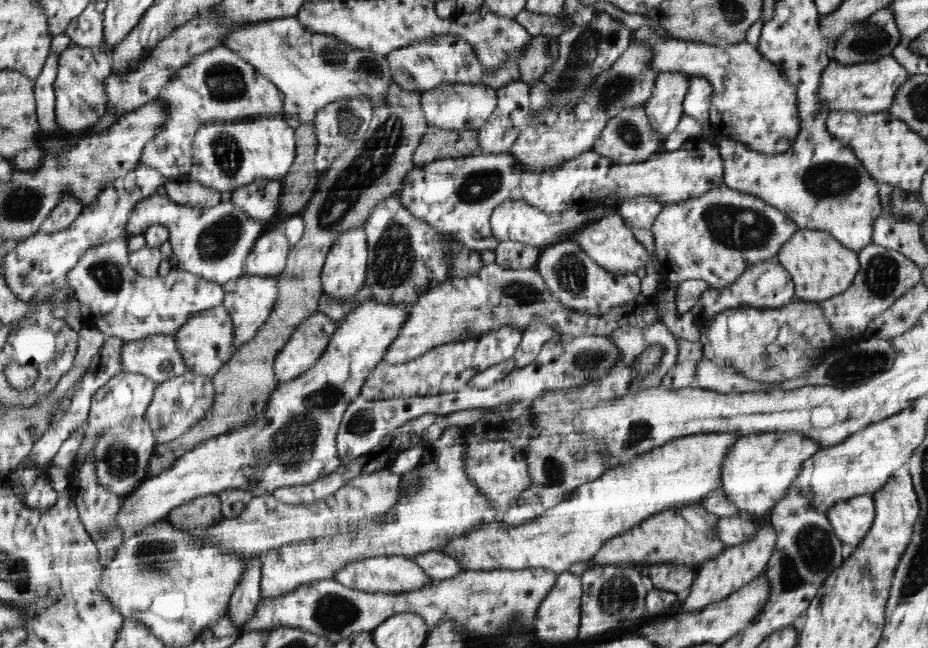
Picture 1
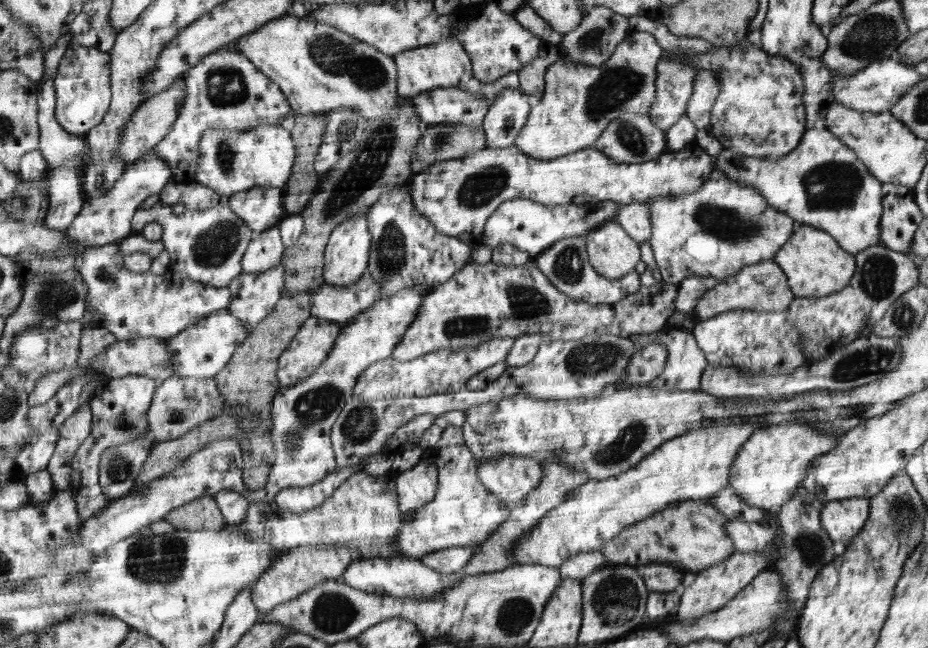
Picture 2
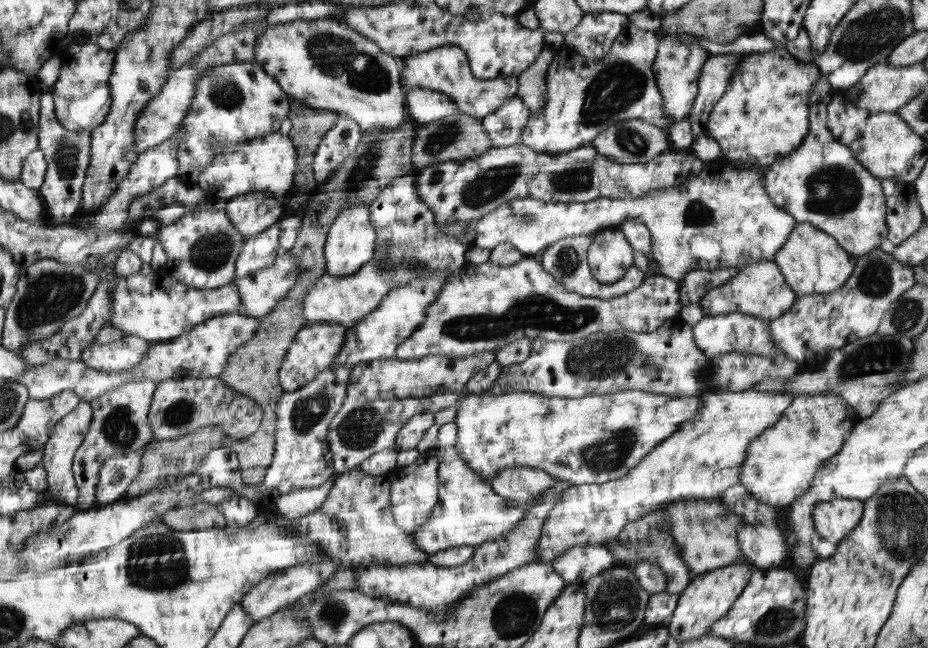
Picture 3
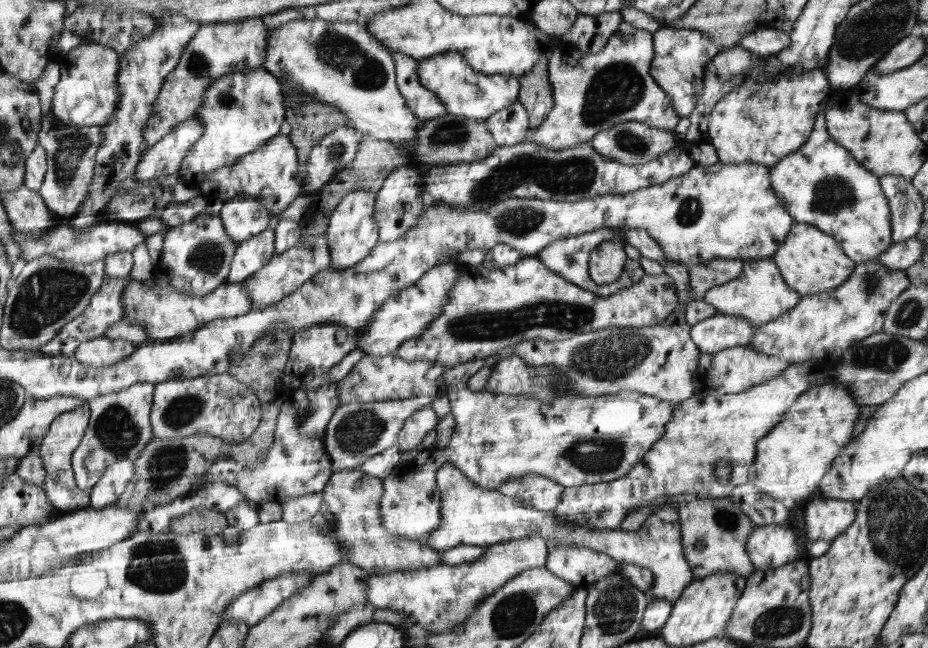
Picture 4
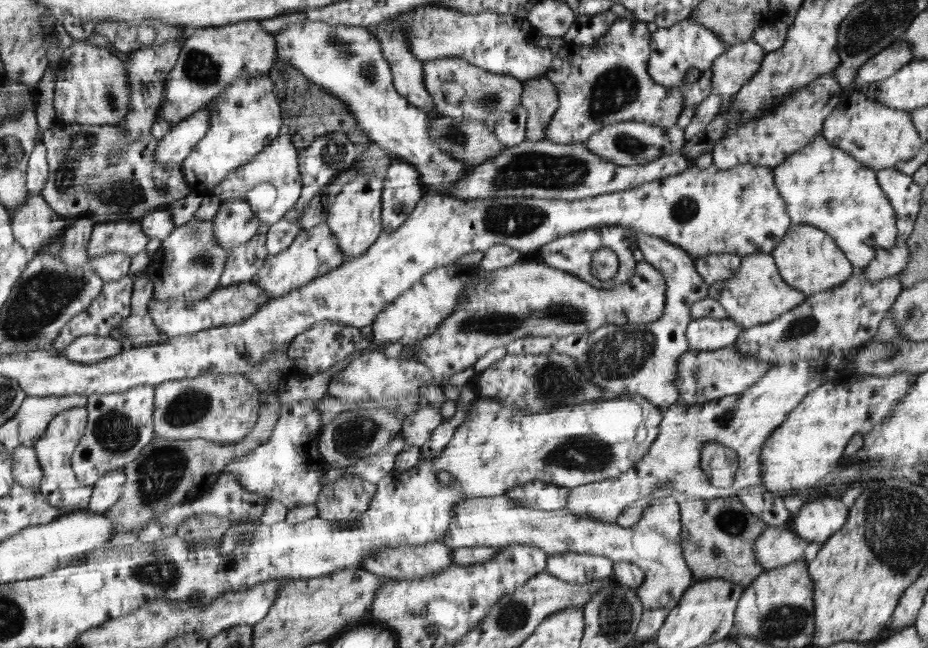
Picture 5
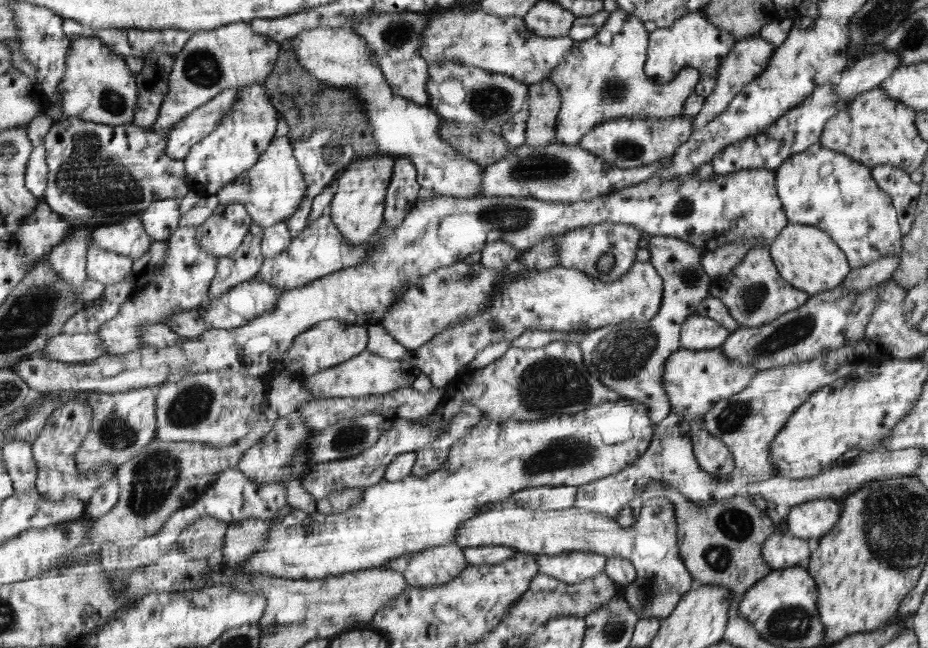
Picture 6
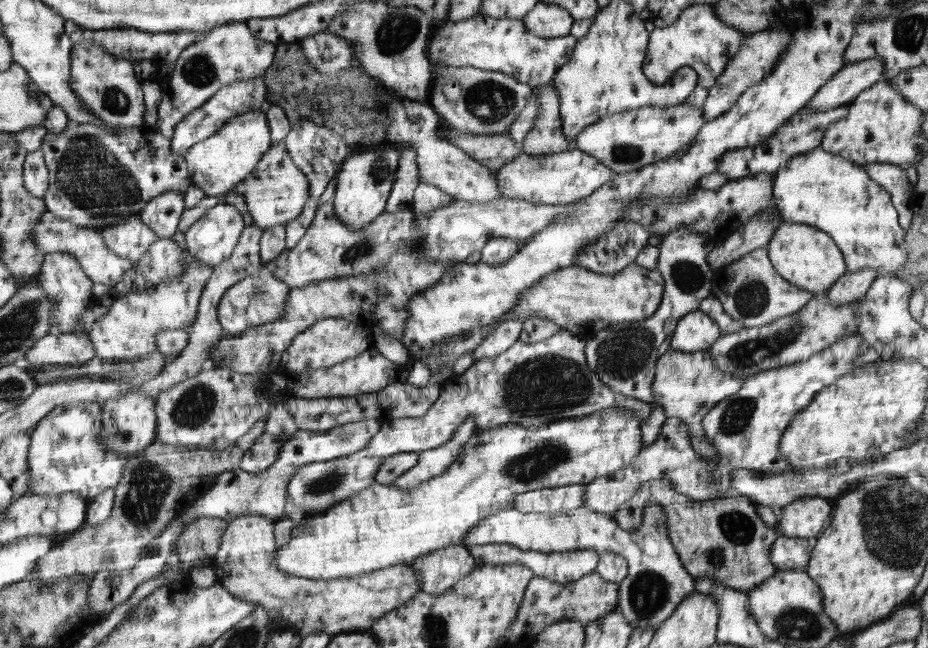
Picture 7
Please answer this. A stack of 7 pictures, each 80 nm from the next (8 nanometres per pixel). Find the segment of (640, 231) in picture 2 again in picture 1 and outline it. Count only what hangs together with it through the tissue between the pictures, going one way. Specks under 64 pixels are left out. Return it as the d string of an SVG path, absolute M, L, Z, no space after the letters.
M647 194L625 199L617 205L627 227L633 226L644 230L652 230L653 222L661 213L662 207L662 203Z

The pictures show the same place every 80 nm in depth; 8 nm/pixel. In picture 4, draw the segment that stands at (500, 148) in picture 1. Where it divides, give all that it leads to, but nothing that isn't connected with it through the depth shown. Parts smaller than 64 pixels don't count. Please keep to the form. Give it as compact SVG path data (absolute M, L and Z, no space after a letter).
M518 101L508 109L493 114L485 120L499 147L512 146L526 140L529 128L529 116Z

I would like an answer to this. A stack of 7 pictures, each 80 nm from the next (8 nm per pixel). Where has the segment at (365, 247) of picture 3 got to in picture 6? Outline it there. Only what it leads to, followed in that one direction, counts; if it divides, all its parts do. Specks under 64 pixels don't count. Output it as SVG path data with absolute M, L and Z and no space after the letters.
M376 150L368 157L361 157L354 162L346 174L338 179L337 191L331 200L330 211L333 223L345 235L351 245L361 245L376 234L385 214L385 200L392 180L395 156Z

